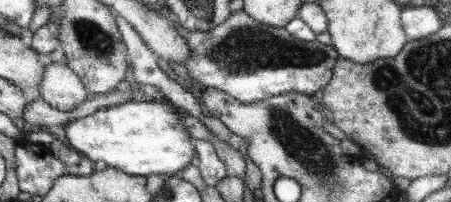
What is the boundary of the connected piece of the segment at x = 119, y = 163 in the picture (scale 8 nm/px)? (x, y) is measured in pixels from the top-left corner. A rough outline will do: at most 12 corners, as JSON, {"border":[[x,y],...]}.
{"border":[[151,99],[98,108],[57,133],[98,167],[181,170],[195,145]]}

